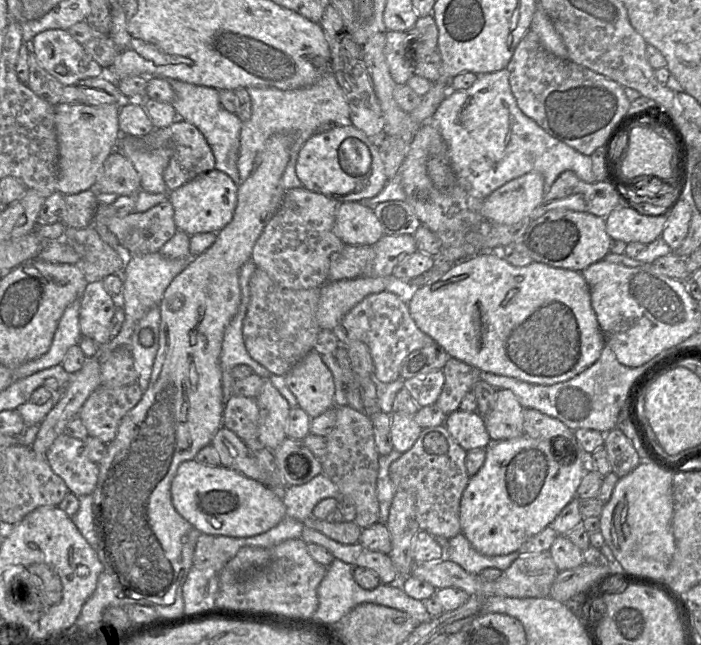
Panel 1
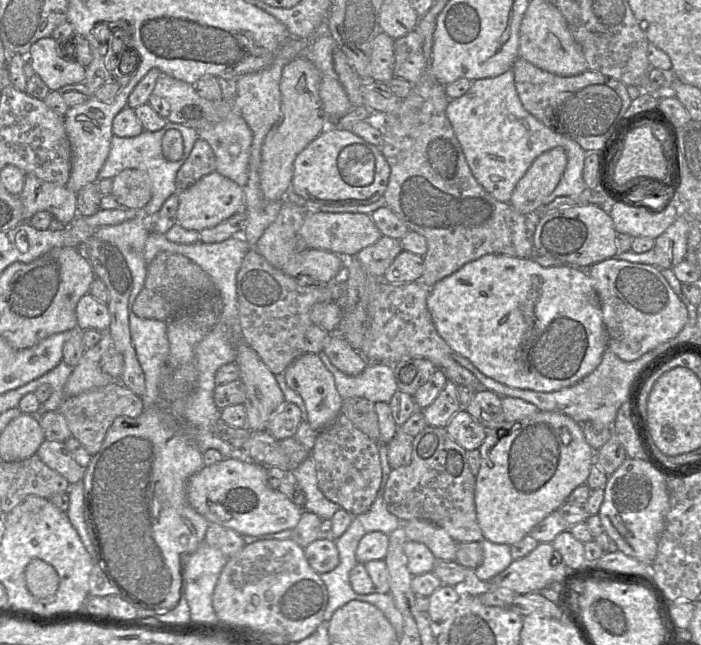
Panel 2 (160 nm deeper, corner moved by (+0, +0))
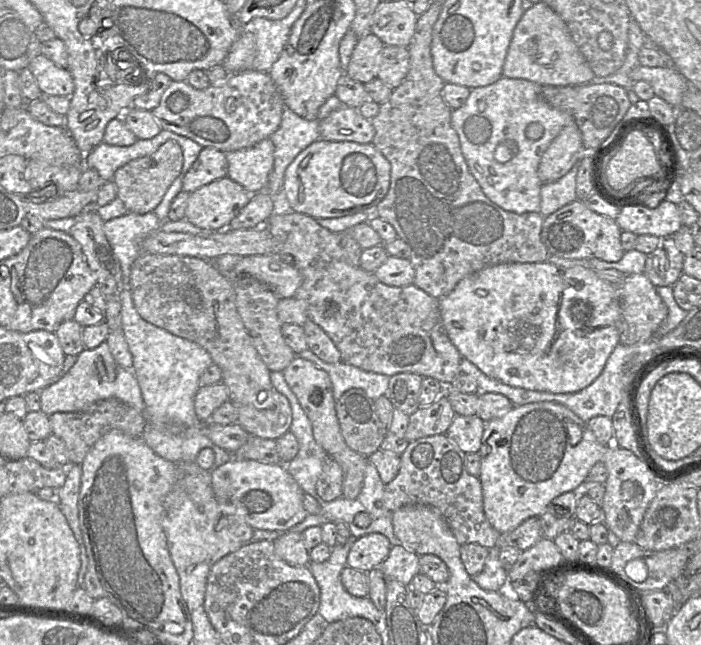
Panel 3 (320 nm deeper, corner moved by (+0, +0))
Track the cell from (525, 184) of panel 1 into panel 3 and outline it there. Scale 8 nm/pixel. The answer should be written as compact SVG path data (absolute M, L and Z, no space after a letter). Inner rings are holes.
M576 124L562 128L542 154L538 177L543 183L552 183L563 177L584 153L582 134Z

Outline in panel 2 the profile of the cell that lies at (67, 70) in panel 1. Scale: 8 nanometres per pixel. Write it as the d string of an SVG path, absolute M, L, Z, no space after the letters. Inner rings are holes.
M53 37L42 38L32 44L27 59L51 91L85 80L86 67L74 59L64 58L60 43Z

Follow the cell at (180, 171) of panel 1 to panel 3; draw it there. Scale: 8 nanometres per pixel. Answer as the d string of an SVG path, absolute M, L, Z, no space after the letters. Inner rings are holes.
M204 147L183 178L182 189L192 193L198 188L227 176L228 162L223 151Z

